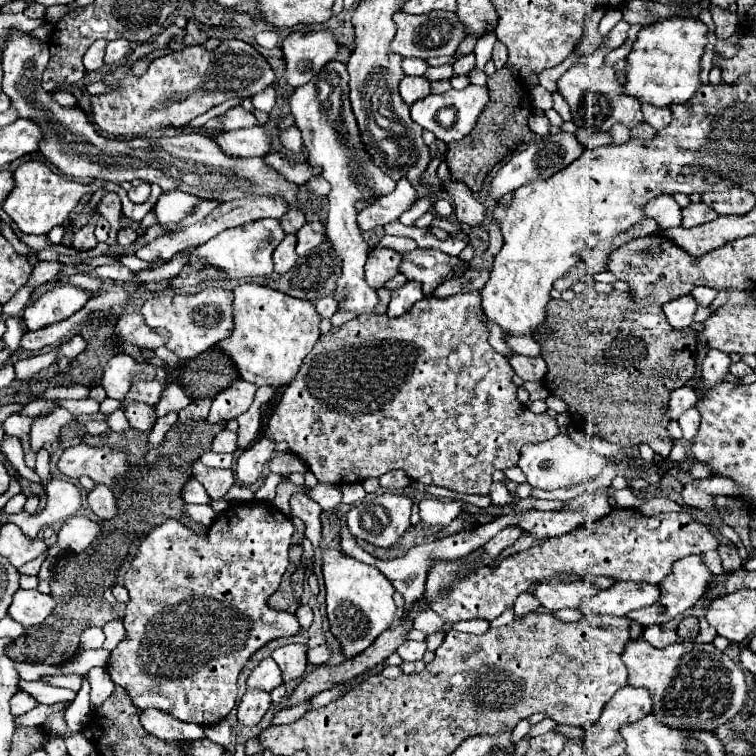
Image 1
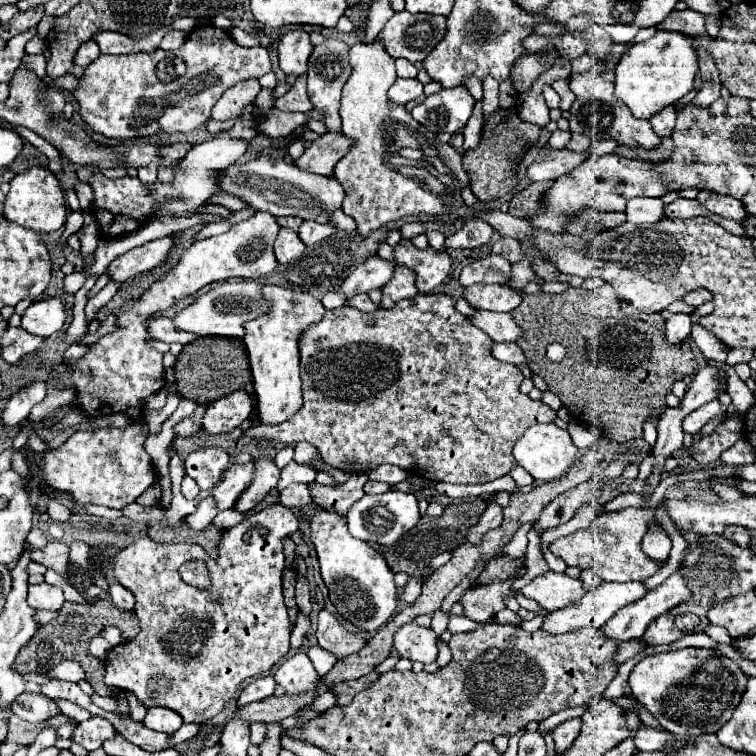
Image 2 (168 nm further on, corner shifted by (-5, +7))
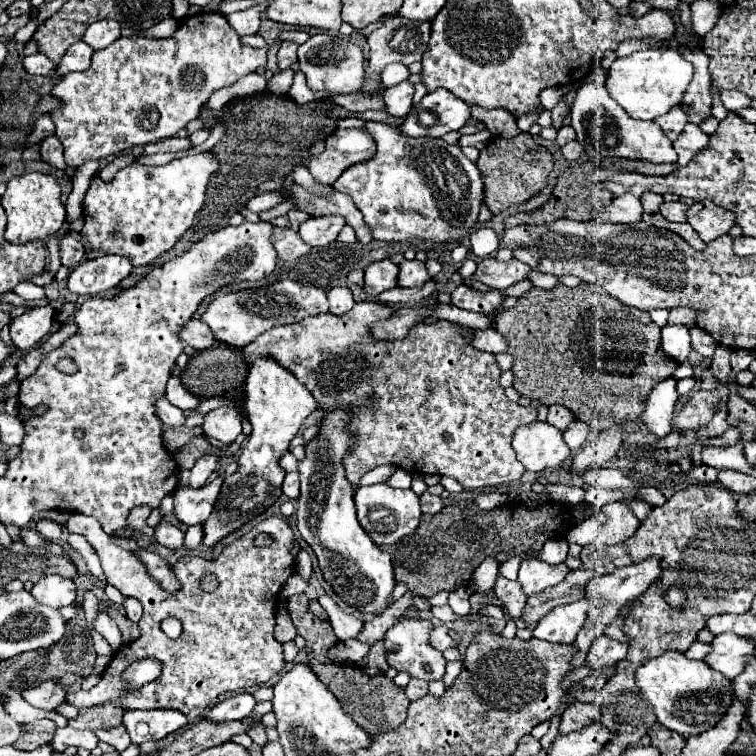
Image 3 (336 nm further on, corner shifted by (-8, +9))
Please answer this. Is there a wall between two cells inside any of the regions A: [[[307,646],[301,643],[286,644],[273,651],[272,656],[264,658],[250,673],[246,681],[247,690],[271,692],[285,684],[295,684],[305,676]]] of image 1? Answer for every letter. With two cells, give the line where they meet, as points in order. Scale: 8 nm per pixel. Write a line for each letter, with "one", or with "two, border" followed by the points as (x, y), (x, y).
A: two, border (271, 657), (279, 669), (283, 683)

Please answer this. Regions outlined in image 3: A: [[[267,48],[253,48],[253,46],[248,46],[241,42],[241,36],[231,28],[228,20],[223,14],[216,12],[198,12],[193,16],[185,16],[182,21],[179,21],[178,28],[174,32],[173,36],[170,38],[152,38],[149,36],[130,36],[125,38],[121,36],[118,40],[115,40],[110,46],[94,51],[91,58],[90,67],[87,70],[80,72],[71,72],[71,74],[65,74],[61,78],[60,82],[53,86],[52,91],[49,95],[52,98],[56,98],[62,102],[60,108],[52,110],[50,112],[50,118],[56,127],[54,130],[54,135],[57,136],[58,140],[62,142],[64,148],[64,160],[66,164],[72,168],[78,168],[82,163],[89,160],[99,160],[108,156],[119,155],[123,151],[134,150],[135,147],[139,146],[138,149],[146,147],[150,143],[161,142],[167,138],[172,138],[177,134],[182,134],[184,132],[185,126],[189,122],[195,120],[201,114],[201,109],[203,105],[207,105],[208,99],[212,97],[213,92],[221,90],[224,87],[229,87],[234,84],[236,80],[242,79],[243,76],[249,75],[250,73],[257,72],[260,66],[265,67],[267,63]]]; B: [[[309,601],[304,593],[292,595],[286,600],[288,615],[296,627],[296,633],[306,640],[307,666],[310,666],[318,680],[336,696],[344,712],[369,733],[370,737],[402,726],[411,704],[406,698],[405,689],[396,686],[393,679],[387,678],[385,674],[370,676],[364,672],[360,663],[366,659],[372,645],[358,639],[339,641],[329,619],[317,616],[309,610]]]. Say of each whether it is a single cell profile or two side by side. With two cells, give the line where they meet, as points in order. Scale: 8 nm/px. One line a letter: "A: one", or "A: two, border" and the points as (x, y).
A: one
B: two, border (338, 640), (327, 651), (328, 656), (338, 661), (357, 662), (359, 664)

